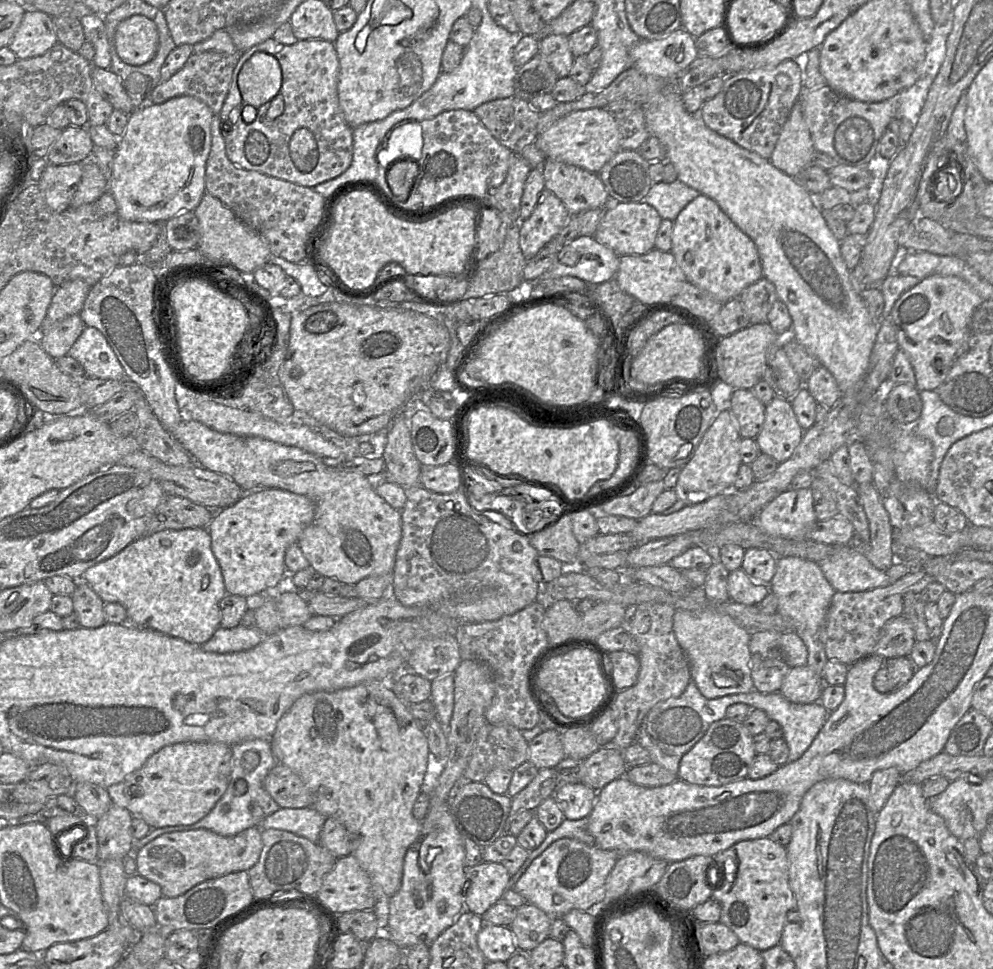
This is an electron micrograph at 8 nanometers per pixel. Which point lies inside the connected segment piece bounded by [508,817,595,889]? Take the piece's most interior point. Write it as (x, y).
(575, 829)

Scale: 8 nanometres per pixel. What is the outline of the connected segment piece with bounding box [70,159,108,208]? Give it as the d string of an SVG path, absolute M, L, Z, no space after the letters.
M93 159L82 162L82 177L70 203L77 208L84 204L95 203L108 190L108 180Z

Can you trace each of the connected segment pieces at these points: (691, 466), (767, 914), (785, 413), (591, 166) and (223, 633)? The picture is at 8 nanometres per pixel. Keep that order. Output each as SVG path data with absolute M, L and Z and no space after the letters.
M730 410L722 411L707 429L693 457L682 467L674 488L677 498L687 505L705 502L721 493L732 490L732 485L742 464L739 448L741 436Z
M769 837L740 841L713 856L712 899L721 906L721 923L729 927L740 942L764 951L780 944L789 910L797 901L789 886L787 850Z
M775 396L765 407L764 424L755 441L760 453L771 456L777 463L782 463L791 457L804 432L790 400Z
M604 108L572 112L549 126L534 141L546 159L581 167L598 173L621 150L621 134L614 117Z
M242 624L231 629L218 627L201 647L206 652L218 654L246 651L258 645L263 636L255 627L245 627Z

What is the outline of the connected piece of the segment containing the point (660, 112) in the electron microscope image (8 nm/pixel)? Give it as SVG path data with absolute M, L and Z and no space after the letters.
M665 95L664 99L649 101L642 108L647 129L665 147L666 160L674 165L678 180L714 200L756 245L762 275L775 286L777 298L786 305L791 316L789 336L833 375L842 394L853 388L868 370L881 322L871 317L863 298L852 287L850 270L840 252L840 242L831 232L810 193L774 167L770 160L709 129L701 119L700 111L694 115L685 110L681 96Z

